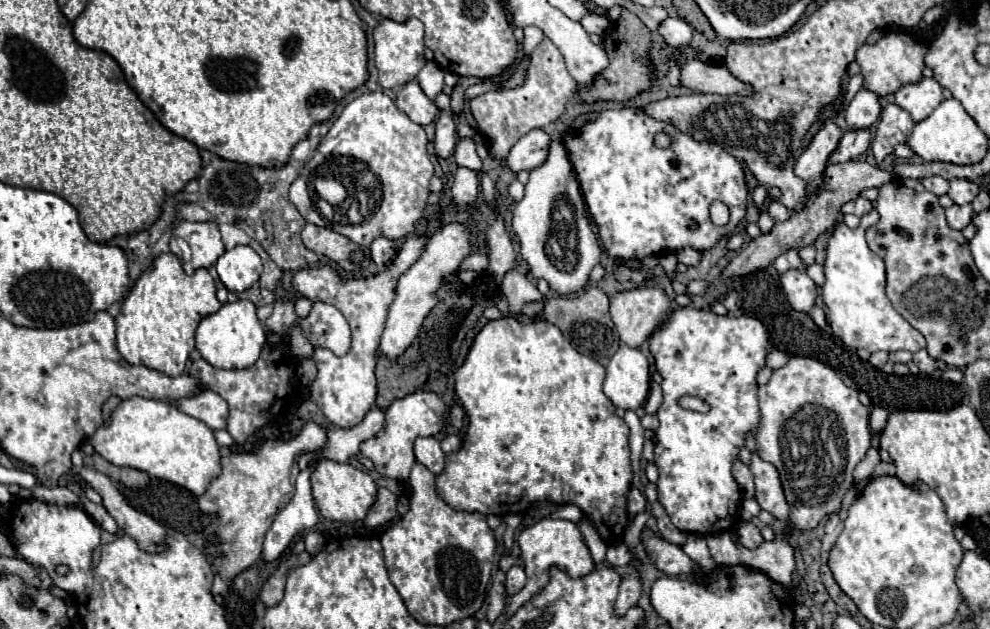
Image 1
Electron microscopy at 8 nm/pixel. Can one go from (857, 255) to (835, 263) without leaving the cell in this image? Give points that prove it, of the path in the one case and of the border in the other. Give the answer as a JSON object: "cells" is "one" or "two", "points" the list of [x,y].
{"cells":"one","points":[[844,258]]}

